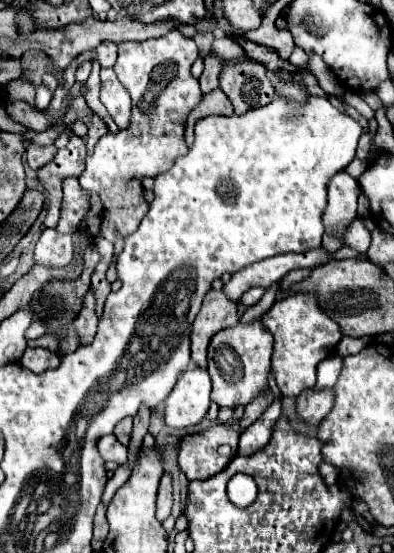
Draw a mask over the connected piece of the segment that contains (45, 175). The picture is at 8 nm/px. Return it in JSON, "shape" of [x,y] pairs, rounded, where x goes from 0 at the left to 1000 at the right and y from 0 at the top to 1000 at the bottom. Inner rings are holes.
{"shape":[[[185,239],[175,242],[175,260],[155,271],[145,271],[140,286],[99,304],[94,322],[124,351],[124,373],[119,373],[119,391],[114,391],[114,409],[140,412],[150,398],[150,380],[155,380],[155,362],[160,362],[160,329],[165,322],[201,322],[216,307],[216,253],[190,246]]]}

